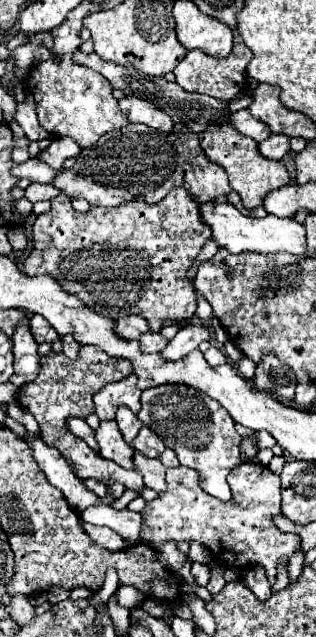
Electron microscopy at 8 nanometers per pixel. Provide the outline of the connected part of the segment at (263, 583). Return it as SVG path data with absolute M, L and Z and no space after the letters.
M261 565L251 567L251 569L243 575L243 583L247 583L247 587L253 589L251 593L255 593L255 597L257 597L259 601L267 601L267 599L271 597L271 585L269 585L269 581L267 581L267 577L265 577L265 569L263 569Z

